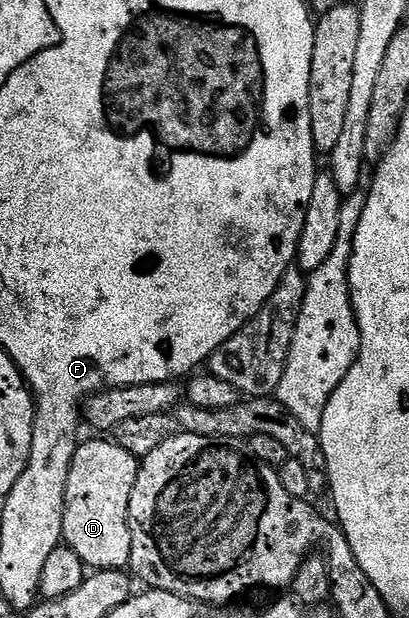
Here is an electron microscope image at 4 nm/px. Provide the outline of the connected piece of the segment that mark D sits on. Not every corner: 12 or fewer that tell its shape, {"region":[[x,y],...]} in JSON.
{"region":[[108,437],[81,442],[63,542],[85,568],[130,564],[140,460]]}

